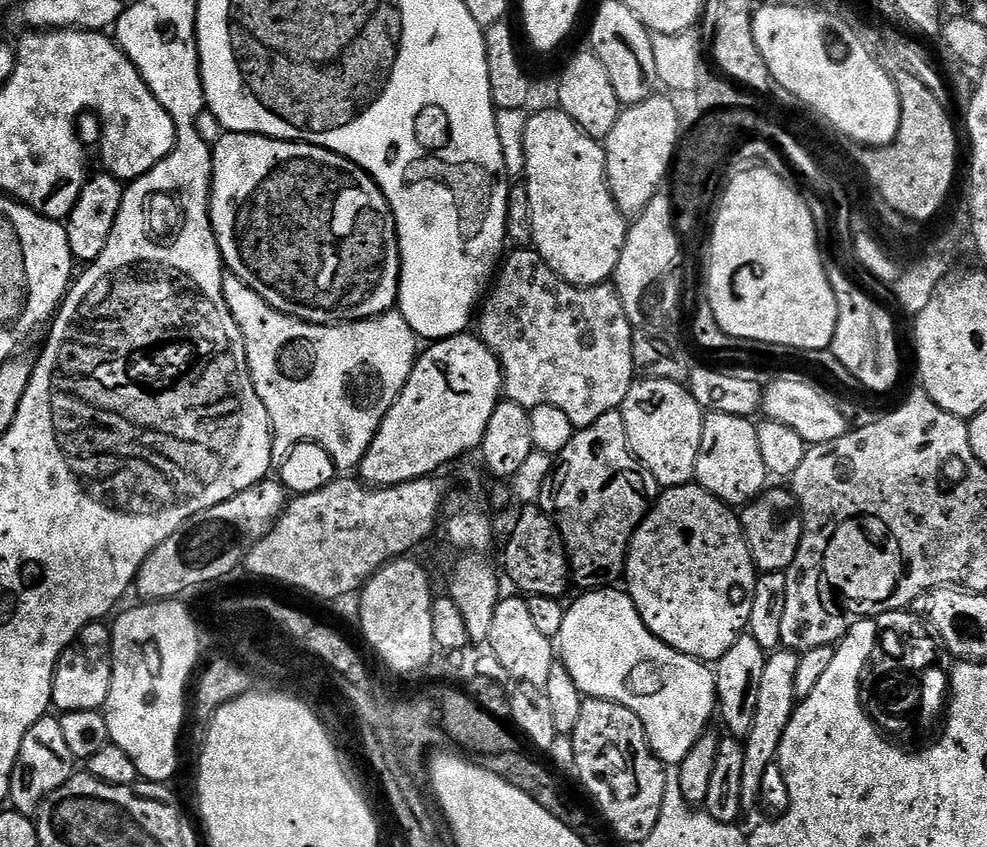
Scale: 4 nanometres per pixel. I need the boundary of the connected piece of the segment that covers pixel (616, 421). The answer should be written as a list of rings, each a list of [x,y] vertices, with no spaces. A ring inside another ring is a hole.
[[[618,410],[602,414],[598,422],[573,431],[572,440],[560,452],[550,477],[542,486],[538,507],[556,523],[562,534],[575,587],[577,584],[580,590],[607,588],[615,585],[619,576],[621,579],[625,575],[628,546],[636,528],[653,505],[657,488],[656,479],[640,465],[630,450],[626,422],[622,422],[622,414]]]

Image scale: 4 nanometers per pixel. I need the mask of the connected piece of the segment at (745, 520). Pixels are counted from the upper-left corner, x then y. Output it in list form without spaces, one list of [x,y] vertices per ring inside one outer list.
[[[765,487],[739,513],[740,529],[748,539],[748,549],[760,572],[784,572],[794,562],[804,533],[804,515],[798,498],[787,487]]]

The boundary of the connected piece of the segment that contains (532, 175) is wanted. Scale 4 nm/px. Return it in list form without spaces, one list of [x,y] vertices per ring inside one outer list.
[[[559,107],[532,112],[524,135],[524,176],[528,179],[531,243],[540,257],[566,282],[589,288],[611,281],[627,240],[629,221],[618,210],[608,189],[608,156],[601,141],[588,136]]]

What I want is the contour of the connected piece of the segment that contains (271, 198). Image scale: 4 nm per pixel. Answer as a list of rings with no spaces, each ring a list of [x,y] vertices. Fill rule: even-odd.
[[[225,131],[212,150],[212,195],[210,197],[212,229],[220,247],[225,269],[254,290],[274,310],[311,324],[349,324],[352,320],[369,320],[383,312],[391,312],[400,298],[400,243],[396,237],[396,223],[382,190],[364,169],[345,156],[334,154],[313,144],[295,140],[275,140],[249,132]]]

